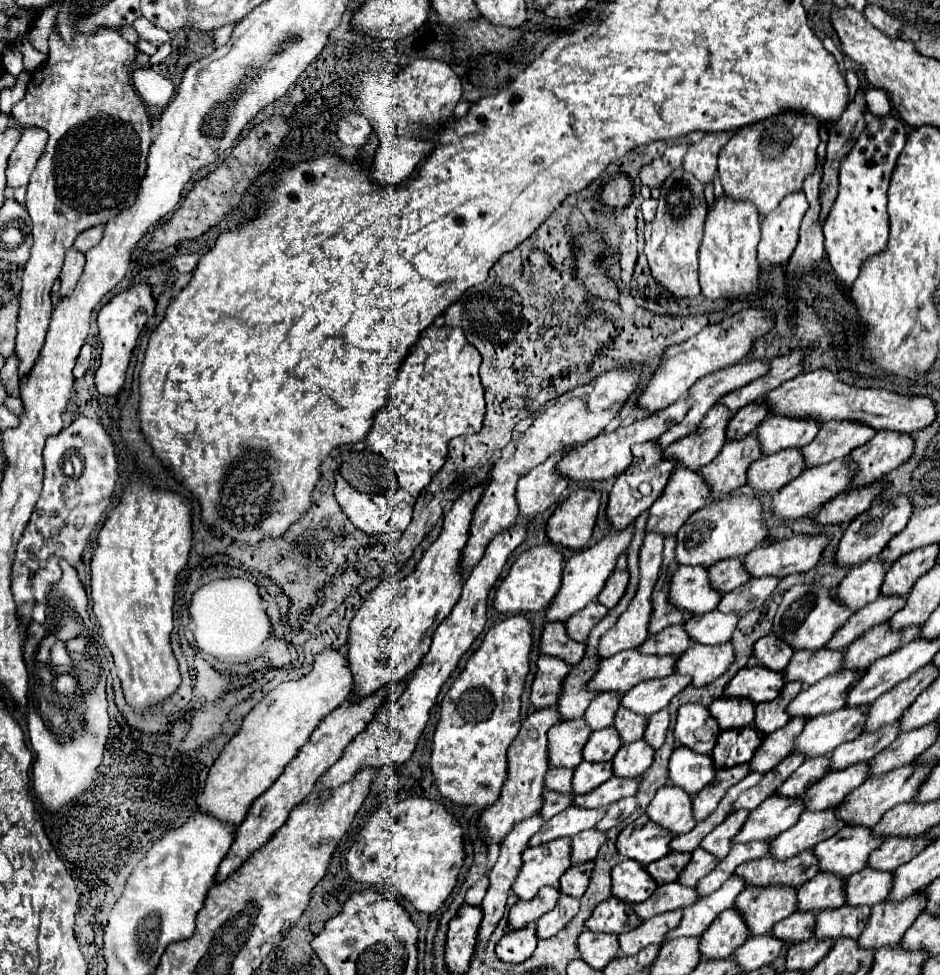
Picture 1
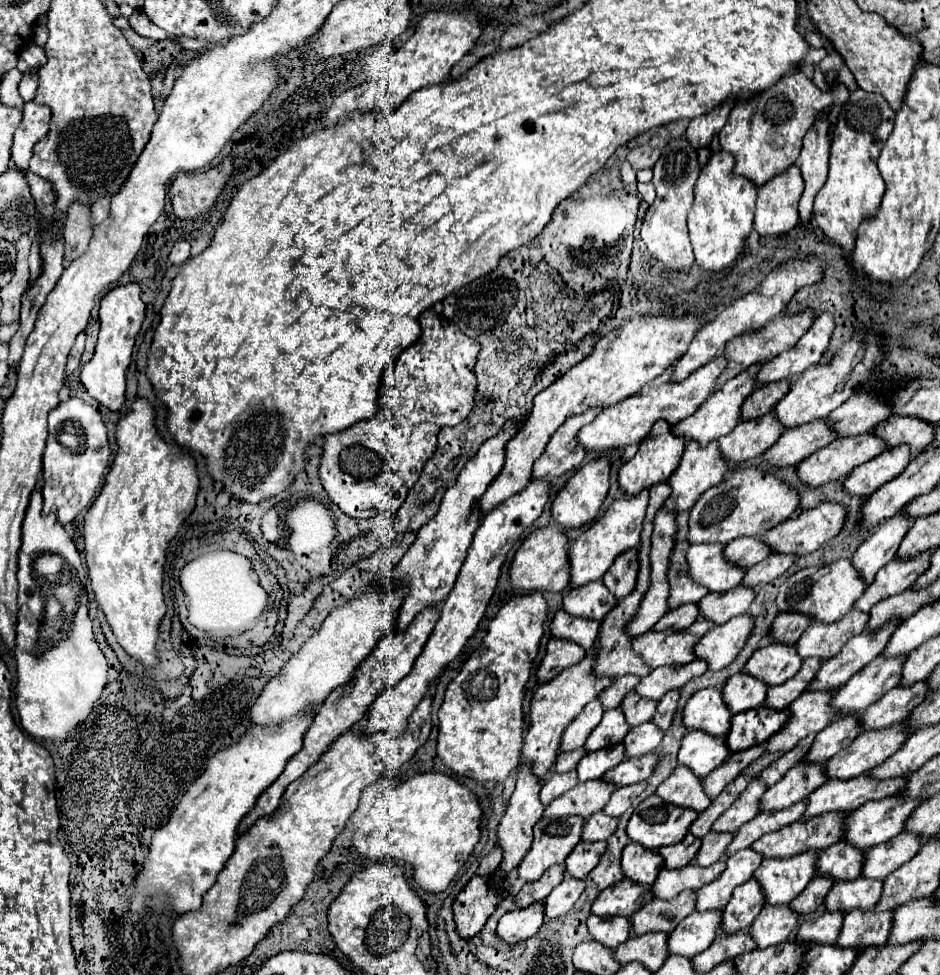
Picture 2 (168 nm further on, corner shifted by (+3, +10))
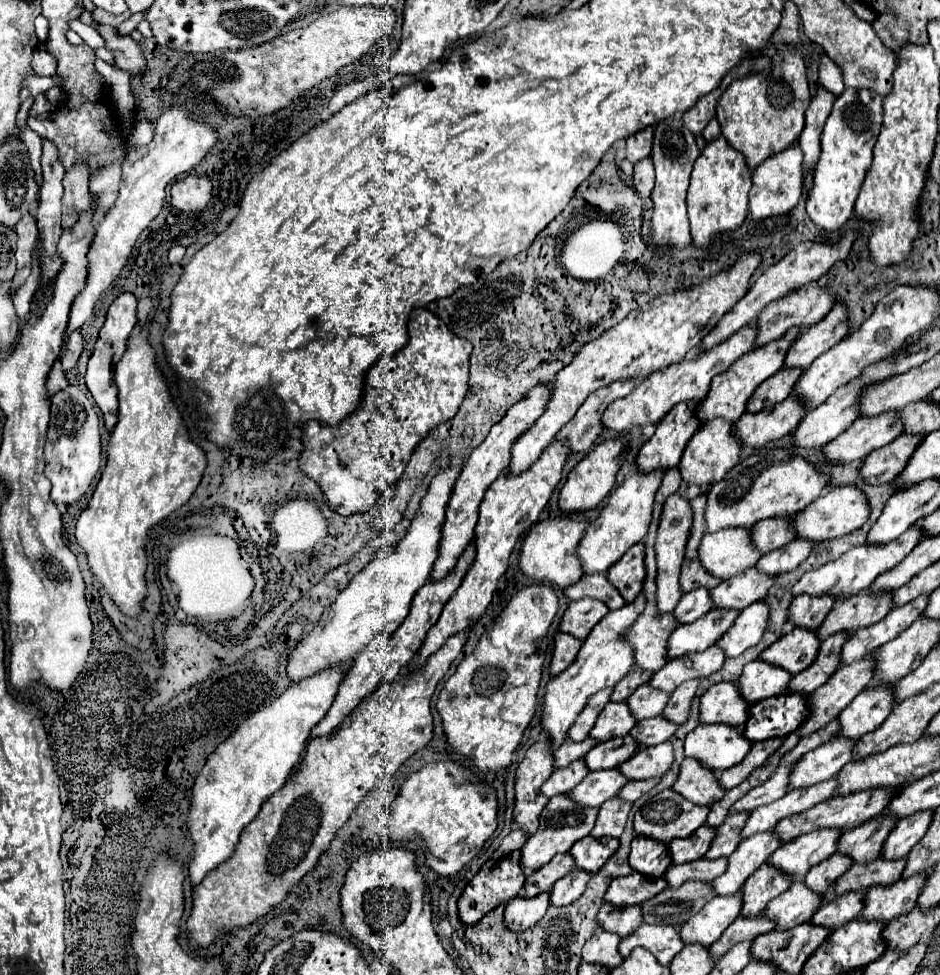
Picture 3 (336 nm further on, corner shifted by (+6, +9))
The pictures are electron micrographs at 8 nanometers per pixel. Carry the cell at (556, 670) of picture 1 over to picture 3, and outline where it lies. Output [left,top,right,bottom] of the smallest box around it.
[549,633,581,677]

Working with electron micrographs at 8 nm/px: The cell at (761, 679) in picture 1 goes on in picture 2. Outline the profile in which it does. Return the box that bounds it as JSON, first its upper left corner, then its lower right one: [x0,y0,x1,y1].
[744,644,800,686]

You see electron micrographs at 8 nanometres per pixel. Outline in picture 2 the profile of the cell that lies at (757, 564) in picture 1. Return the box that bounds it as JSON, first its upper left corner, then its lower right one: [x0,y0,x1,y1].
[764,500,848,556]

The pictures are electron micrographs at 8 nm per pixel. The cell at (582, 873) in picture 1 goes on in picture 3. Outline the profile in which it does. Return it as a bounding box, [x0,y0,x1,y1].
[571,837,619,873]

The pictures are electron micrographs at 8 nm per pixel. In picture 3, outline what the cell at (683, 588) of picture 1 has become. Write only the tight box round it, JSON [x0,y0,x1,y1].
[699,529,759,579]

